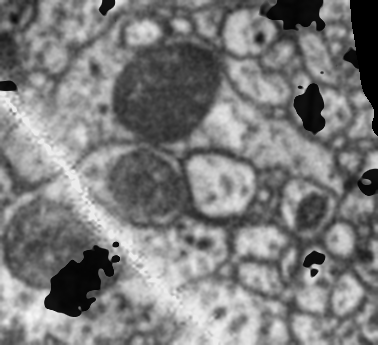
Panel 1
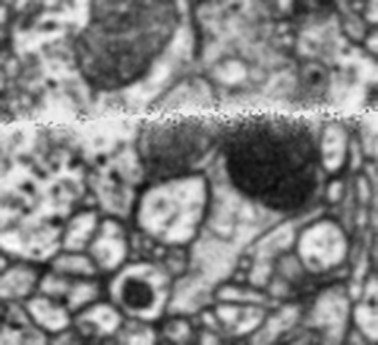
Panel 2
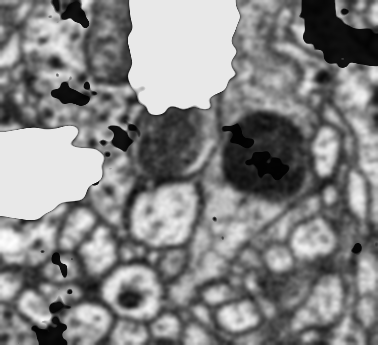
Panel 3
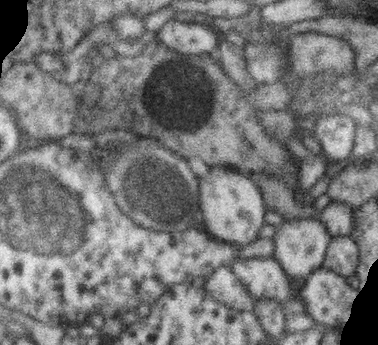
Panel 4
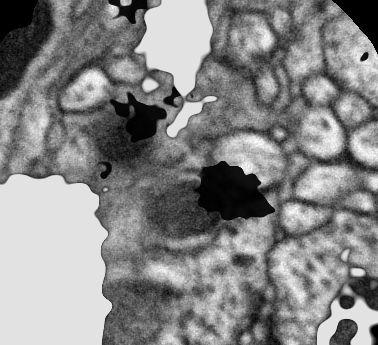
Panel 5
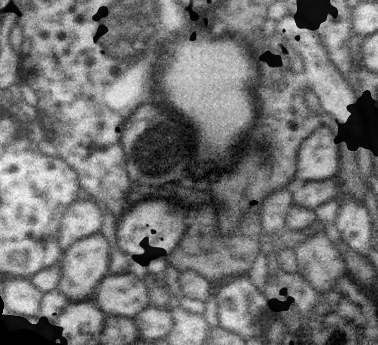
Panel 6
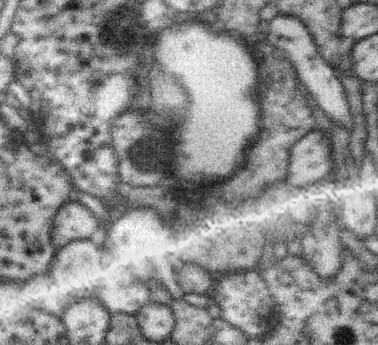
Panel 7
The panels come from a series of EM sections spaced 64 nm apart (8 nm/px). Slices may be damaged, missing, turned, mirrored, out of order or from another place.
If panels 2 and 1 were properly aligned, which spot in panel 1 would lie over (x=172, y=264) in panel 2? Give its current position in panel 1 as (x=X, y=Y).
(x=278, y=180)

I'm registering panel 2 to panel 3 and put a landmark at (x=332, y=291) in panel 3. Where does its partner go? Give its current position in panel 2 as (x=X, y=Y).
(x=338, y=291)

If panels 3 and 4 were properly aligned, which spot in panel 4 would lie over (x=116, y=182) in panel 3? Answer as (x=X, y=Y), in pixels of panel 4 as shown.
(x=189, y=246)

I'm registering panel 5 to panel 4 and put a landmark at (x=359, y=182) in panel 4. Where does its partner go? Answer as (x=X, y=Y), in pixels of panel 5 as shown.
(x=303, y=46)

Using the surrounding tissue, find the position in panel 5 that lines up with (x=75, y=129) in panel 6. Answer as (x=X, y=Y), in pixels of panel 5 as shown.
(x=237, y=285)

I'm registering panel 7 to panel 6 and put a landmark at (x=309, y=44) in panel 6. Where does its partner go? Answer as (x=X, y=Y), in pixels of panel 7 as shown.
(x=302, y=47)

